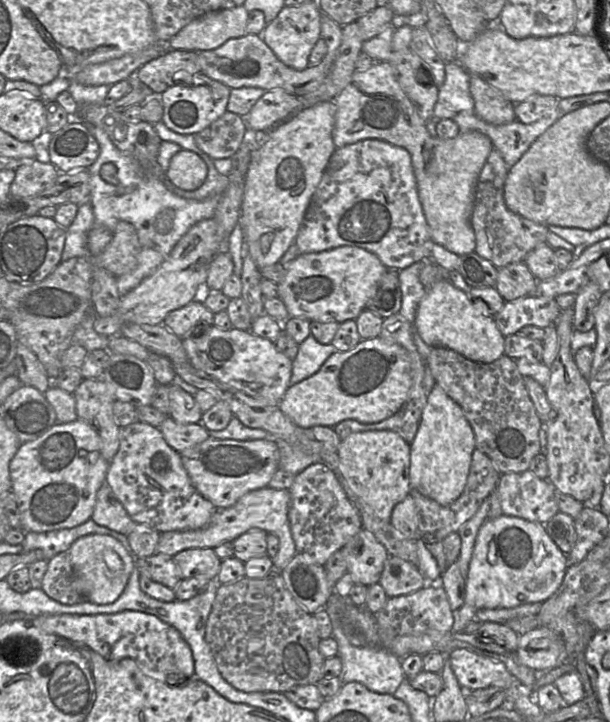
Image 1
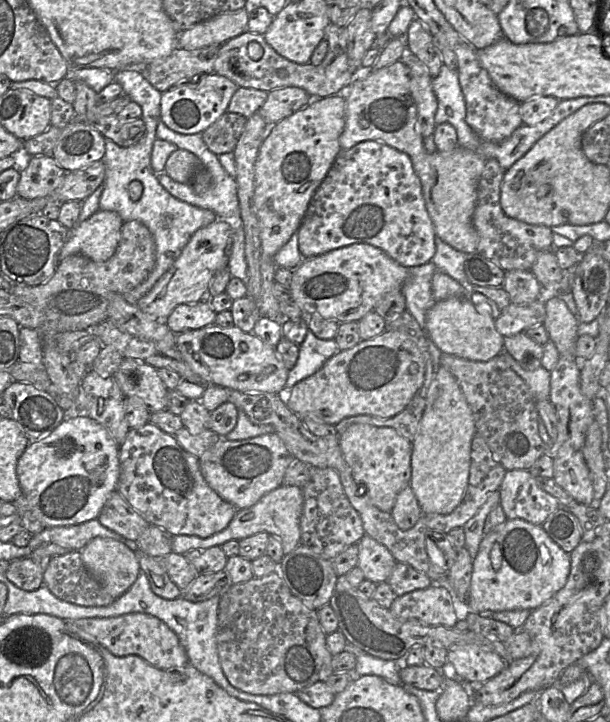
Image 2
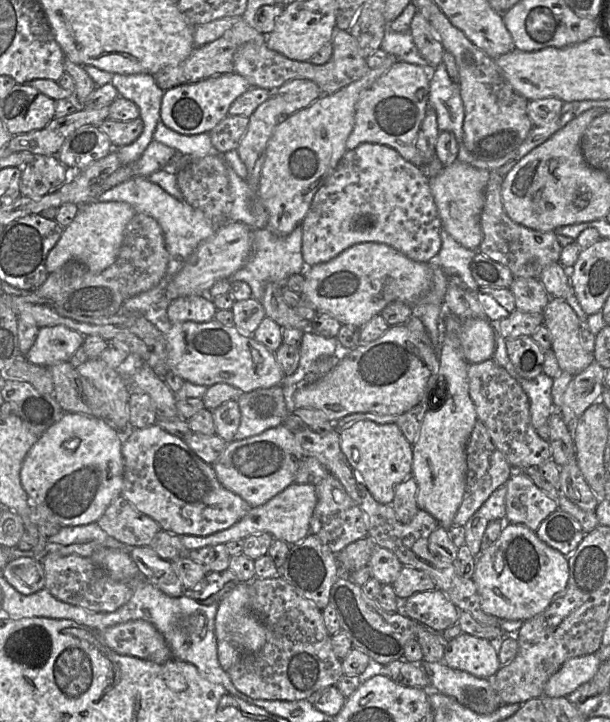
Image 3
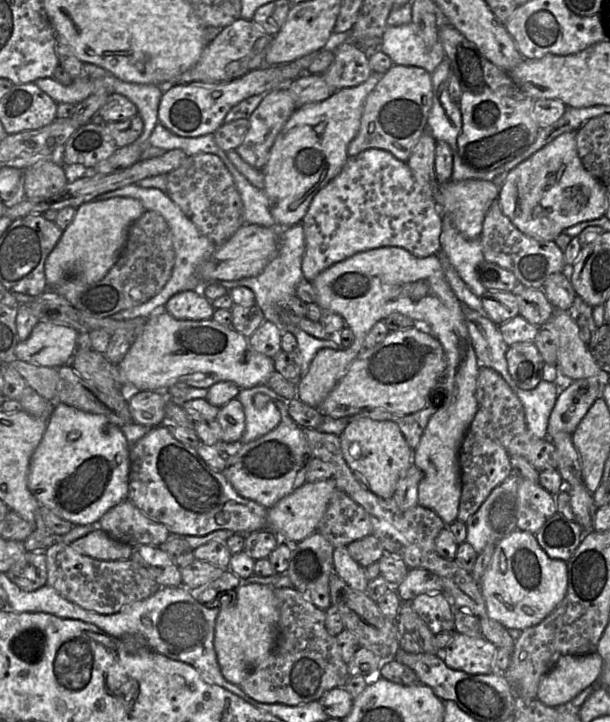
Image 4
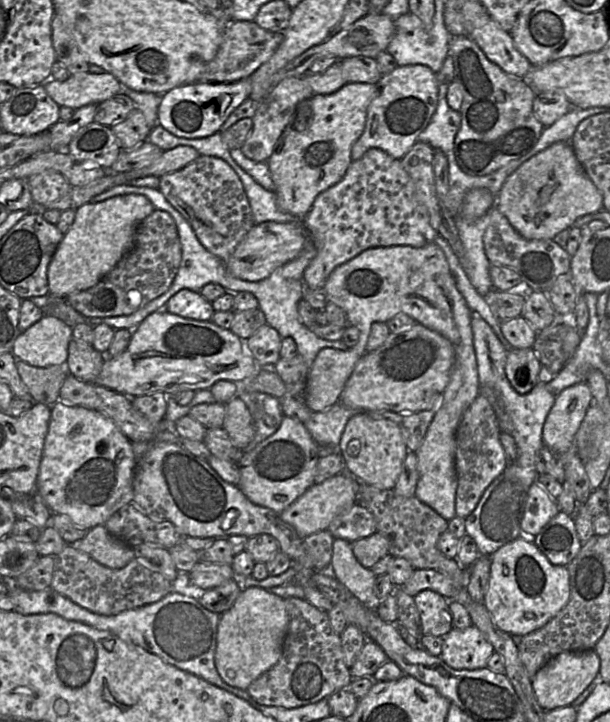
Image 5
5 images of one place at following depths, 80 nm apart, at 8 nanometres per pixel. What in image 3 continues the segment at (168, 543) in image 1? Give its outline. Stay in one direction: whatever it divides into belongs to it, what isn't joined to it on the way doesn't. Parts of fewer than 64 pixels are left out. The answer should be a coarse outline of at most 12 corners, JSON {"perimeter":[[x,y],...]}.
{"perimeter":[[293,483],[230,528],[181,535],[187,550],[268,533],[295,545],[310,534],[315,485]]}

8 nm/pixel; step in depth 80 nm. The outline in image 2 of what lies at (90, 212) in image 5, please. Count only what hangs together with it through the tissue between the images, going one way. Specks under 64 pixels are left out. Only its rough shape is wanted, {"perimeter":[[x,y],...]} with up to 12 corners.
{"perimeter":[[98,210],[69,229],[58,261],[108,260],[120,242],[118,213]]}

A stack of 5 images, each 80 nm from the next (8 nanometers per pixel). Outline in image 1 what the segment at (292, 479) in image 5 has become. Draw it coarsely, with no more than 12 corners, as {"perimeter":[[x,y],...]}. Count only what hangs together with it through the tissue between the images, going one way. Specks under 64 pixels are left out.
{"perimeter":[[209,437],[180,454],[218,510],[267,487],[270,439]]}

